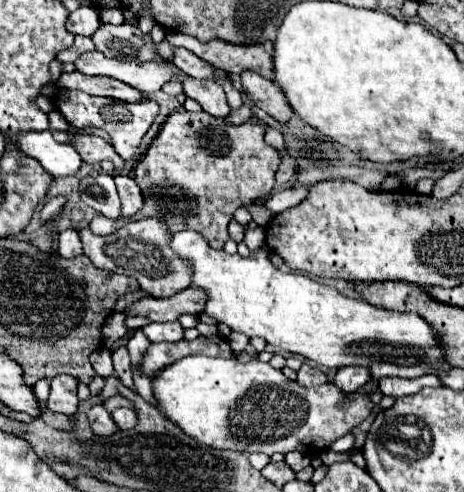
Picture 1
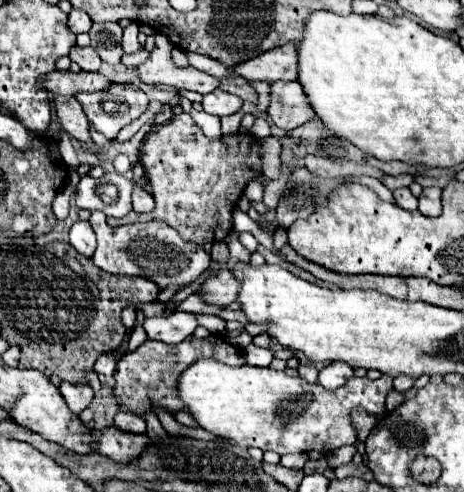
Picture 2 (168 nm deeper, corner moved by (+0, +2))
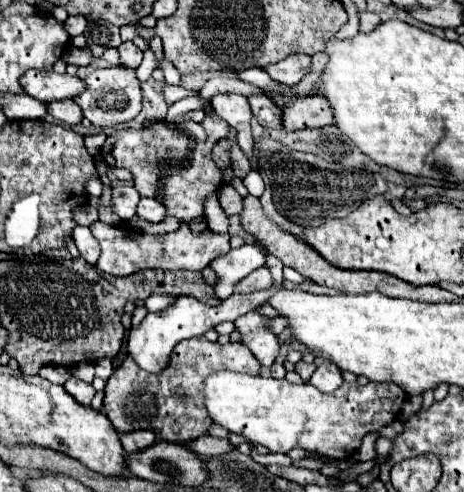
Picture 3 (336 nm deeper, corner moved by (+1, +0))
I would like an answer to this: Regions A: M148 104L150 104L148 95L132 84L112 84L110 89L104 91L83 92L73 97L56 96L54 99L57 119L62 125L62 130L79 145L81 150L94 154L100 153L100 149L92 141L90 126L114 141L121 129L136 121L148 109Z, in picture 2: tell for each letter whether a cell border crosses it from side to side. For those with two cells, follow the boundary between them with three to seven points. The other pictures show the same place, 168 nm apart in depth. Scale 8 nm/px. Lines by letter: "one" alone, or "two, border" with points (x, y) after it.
A: two, border (75, 96), (83, 111), (90, 125)

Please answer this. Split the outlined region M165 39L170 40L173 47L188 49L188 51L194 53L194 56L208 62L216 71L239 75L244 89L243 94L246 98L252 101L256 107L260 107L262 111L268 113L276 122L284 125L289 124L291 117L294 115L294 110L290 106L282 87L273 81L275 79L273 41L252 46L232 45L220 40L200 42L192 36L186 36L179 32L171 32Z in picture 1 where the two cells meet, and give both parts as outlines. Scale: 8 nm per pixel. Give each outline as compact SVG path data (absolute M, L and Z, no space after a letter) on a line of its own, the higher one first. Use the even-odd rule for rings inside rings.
M171 32L165 39L170 40L173 47L188 49L216 71L236 75L256 72L264 79L275 79L273 41L252 46L232 45L220 40L200 42L179 32Z
M242 72L239 76L246 98L268 113L276 122L289 124L294 110L280 85L273 80L264 79L256 72Z

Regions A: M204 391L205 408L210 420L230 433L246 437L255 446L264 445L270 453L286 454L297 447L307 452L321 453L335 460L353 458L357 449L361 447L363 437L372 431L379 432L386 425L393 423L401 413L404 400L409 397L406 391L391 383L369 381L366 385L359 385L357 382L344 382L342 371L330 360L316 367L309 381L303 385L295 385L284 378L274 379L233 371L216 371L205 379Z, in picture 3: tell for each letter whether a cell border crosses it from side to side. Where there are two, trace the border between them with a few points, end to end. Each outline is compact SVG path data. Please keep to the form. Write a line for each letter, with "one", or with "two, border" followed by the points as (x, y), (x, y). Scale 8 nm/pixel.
A: two, border (343, 381), (334, 390), (327, 393), (322, 392), (307, 382)

